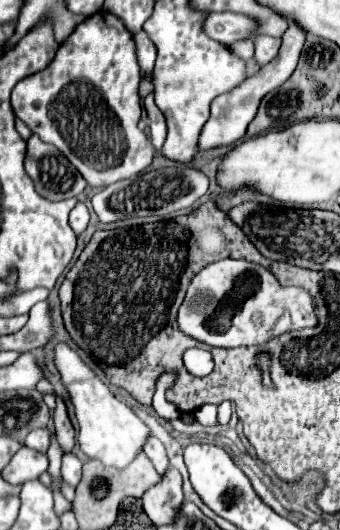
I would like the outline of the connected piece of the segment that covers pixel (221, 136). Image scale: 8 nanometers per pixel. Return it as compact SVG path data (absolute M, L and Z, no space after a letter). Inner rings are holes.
M290 22L286 34L282 36L282 48L280 48L278 56L270 64L260 68L258 74L254 74L254 76L246 78L242 84L238 84L238 88L234 88L228 94L218 96L212 102L212 116L204 124L204 130L200 134L200 150L208 150L208 148L216 148L216 146L228 146L228 144L234 144L234 142L244 138L248 124L254 120L254 116L258 112L260 100L268 92L272 92L280 84L284 84L290 78L290 74L294 72L294 68L298 64L298 56L300 56L302 46L304 46L304 38L306 38L306 34L302 32L302 28L298 24L294 24L294 22Z

